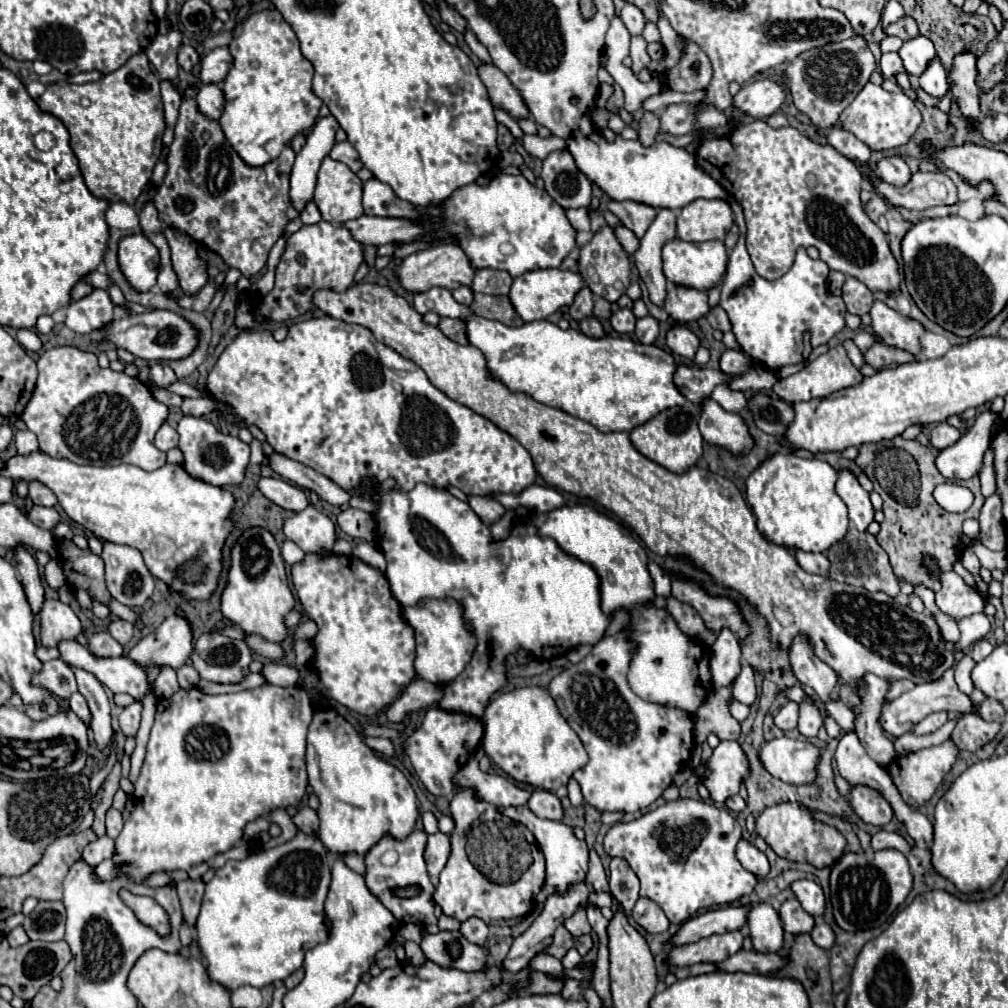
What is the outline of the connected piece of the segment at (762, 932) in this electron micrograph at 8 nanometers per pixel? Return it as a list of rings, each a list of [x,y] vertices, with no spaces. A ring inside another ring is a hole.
[[[760,902],[748,912],[748,928],[754,950],[780,952],[784,944],[784,930],[780,914],[768,902]]]

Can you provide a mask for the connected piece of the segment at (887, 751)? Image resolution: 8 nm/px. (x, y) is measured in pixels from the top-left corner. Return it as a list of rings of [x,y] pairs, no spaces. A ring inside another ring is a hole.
[[[864,674],[864,678],[856,682],[856,688],[860,690],[860,704],[852,706],[854,730],[862,746],[866,748],[868,756],[876,760],[880,766],[888,766],[896,758],[896,750],[894,744],[884,736],[878,718],[884,698],[892,688],[892,682],[876,674]]]

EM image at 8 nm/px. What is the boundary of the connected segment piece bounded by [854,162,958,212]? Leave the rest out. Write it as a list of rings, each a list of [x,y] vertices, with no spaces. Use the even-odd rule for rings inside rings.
[[[854,162],[860,174],[868,180],[870,188],[884,196],[890,204],[902,206],[906,210],[926,210],[938,204],[954,204],[958,202],[954,182],[944,174],[934,172],[920,172],[914,170],[912,178],[904,186],[892,186],[880,180],[868,162]]]

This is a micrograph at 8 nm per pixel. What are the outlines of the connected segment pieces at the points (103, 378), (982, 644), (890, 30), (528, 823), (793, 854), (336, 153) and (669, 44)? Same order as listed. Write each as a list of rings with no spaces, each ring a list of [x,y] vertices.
[[[74,346],[50,348],[40,356],[36,390],[22,414],[28,430],[38,436],[40,450],[50,456],[90,466],[126,462],[142,470],[166,464],[166,454],[152,442],[166,418],[168,406],[158,402],[144,382],[124,372],[102,370],[96,354]]]
[[[980,640],[980,642],[974,644],[970,656],[974,658],[974,662],[980,662],[980,660],[984,660],[992,650],[994,650],[994,648],[992,648],[992,644],[990,644],[988,640]]]
[[[902,16],[900,20],[896,20],[894,24],[886,26],[884,30],[886,34],[892,34],[892,36],[898,36],[902,40],[910,40],[914,36],[918,36],[918,26],[916,26],[916,20],[910,18],[910,16]]]
[[[508,806],[502,810],[502,814],[512,818],[514,822],[524,824],[536,836],[536,842],[546,858],[546,884],[548,886],[554,886],[554,890],[560,892],[560,890],[566,890],[570,884],[584,880],[584,874],[588,870],[588,846],[584,840],[578,840],[574,836],[570,826],[566,826],[564,822],[538,818],[528,806]]]
[[[786,802],[786,804],[766,808],[756,820],[756,832],[766,840],[766,844],[780,858],[786,858],[792,862],[808,862],[816,868],[832,866],[844,854],[844,846],[846,846],[846,840],[838,830],[822,822],[816,822],[810,816],[810,812],[798,802],[794,804]]]
[[[348,140],[336,142],[336,144],[332,146],[332,150],[330,150],[330,158],[332,158],[332,160],[338,160],[338,162],[344,162],[352,172],[358,172],[358,170],[362,168],[362,162],[360,162],[358,154],[356,154],[354,146],[352,146]]]
[[[664,14],[658,16],[658,28],[662,34],[662,44],[664,44],[664,56],[660,60],[652,60],[650,62],[650,72],[662,72],[674,64],[678,64],[680,56],[682,56],[682,42],[680,36],[670,28],[668,18],[664,18]]]

